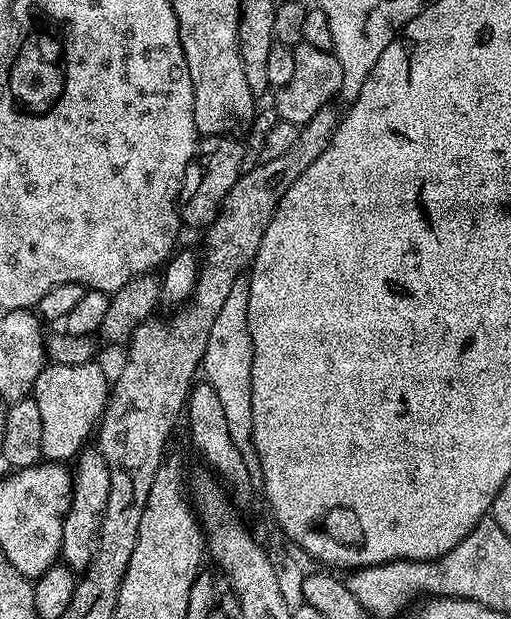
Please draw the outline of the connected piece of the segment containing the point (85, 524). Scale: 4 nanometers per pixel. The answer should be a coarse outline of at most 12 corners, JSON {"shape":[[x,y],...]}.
{"shape":[[87,448],[73,466],[62,561],[82,572],[95,555],[109,468]]}

